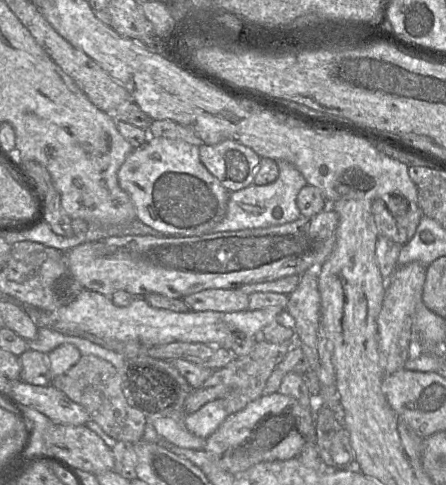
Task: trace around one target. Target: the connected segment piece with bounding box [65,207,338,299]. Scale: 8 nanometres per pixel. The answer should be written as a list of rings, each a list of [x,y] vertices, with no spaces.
[[[326,208],[324,211],[310,217],[300,216],[297,220],[283,225],[272,226],[268,228],[247,229],[240,231],[222,231],[207,233],[197,236],[155,236],[155,235],[116,235],[104,238],[99,241],[81,243],[65,253],[67,257],[67,266],[76,280],[83,286],[84,289],[91,290],[111,296],[118,290],[125,290],[136,297],[143,297],[148,294],[161,294],[173,299],[184,299],[185,296],[201,292],[207,289],[239,289],[241,286],[269,282],[280,278],[292,275],[300,276],[309,269],[315,269],[331,254],[338,226],[338,215],[331,209]]]

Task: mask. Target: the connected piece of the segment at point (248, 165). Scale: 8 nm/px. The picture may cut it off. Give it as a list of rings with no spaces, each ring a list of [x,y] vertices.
[[[234,140],[214,145],[202,144],[199,156],[207,170],[229,192],[254,184],[254,176],[261,161],[255,151]]]

